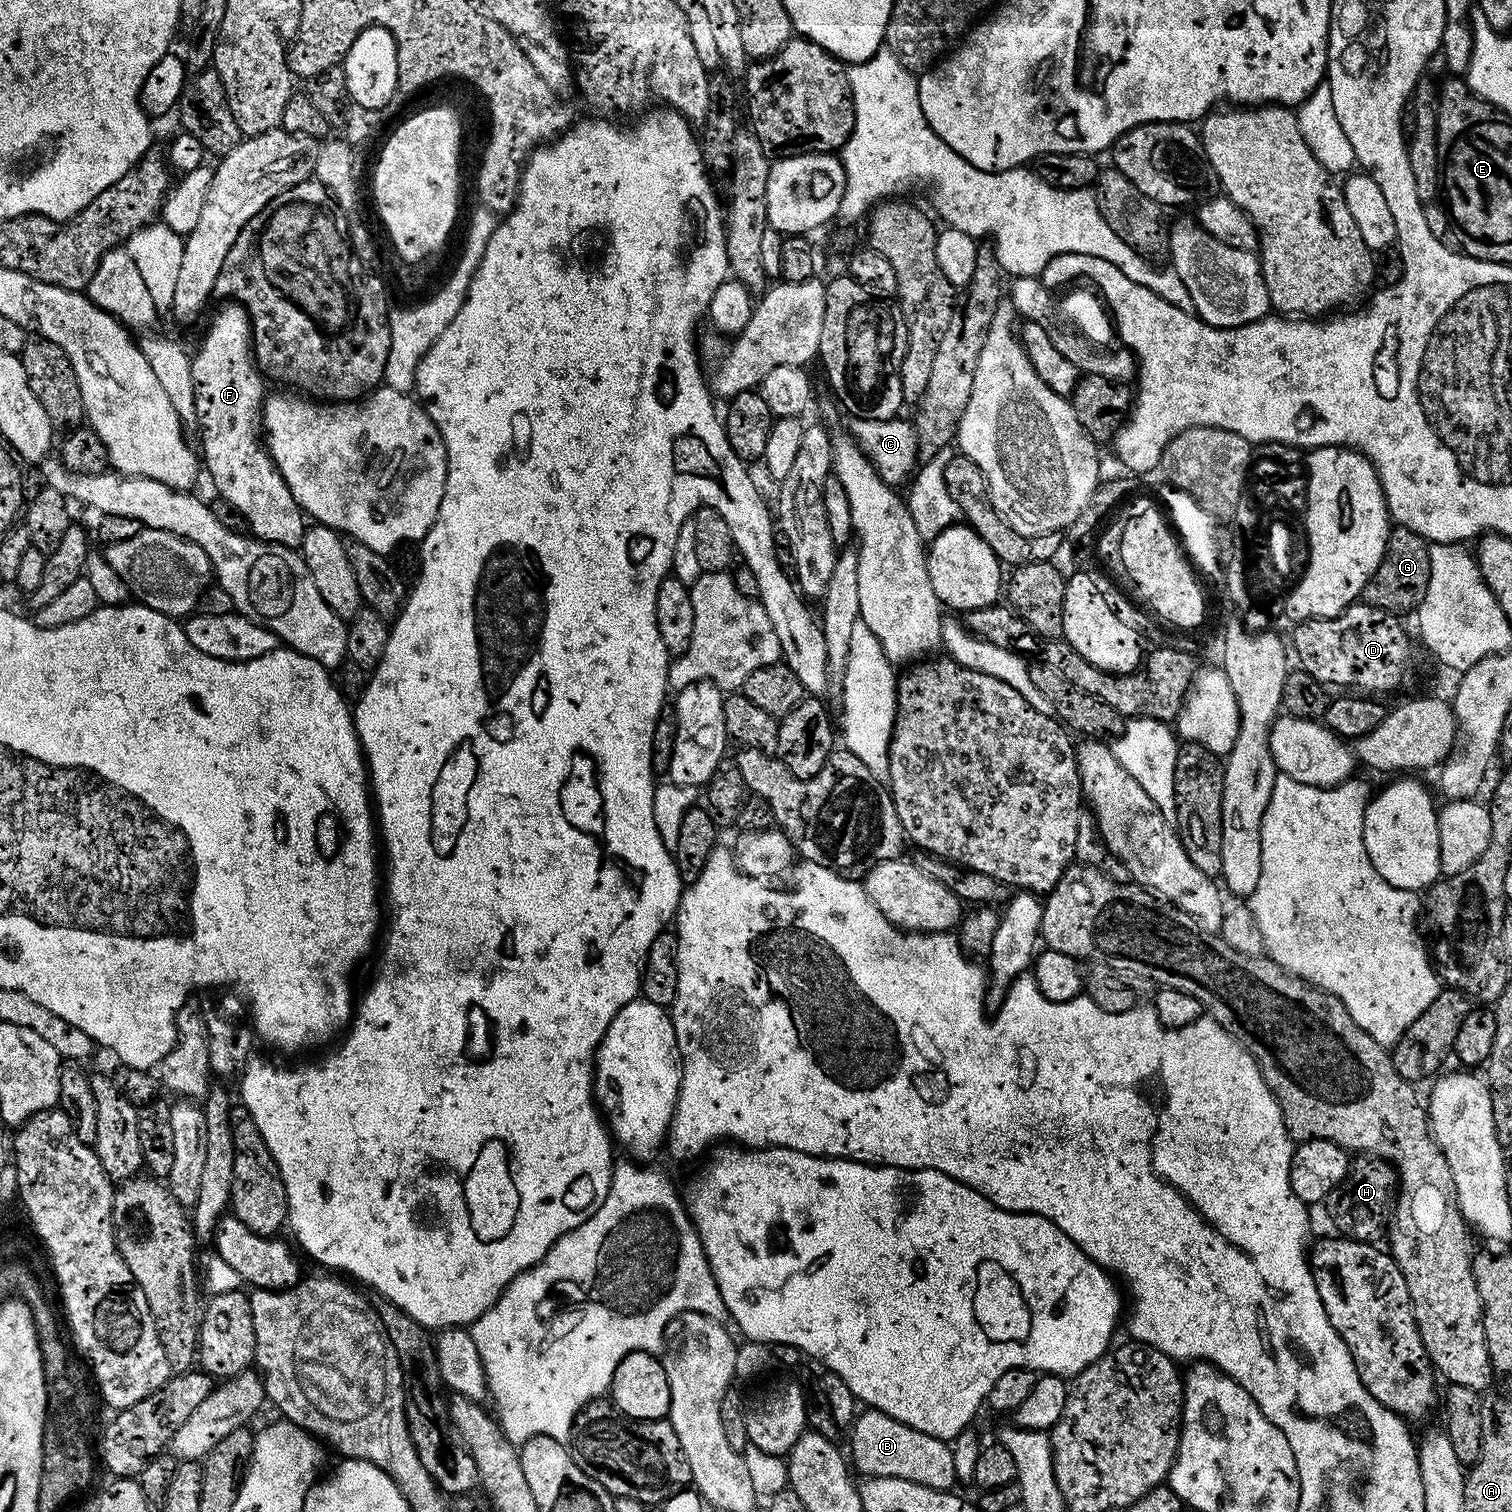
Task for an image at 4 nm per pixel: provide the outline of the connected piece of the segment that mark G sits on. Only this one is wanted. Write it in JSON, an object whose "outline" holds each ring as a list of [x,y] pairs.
{"outline":[[[1393,527],[1388,533],[1382,562],[1378,562],[1378,570],[1374,570],[1364,587],[1363,603],[1403,617],[1404,612],[1415,613],[1422,598],[1426,598],[1426,586],[1430,586],[1429,541],[1423,540],[1417,532],[1409,528]]]}

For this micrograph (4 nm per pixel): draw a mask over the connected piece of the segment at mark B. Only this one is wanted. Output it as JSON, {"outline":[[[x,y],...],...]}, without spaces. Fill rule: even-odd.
{"outline":[[[877,1408],[861,1411],[851,1425],[850,1431],[850,1460],[855,1471],[861,1472],[861,1477],[906,1478],[910,1482],[918,1482],[931,1488],[948,1490],[953,1487],[952,1483],[956,1480],[956,1456],[948,1449],[951,1447],[945,1441],[930,1434],[922,1434],[922,1430],[914,1430],[882,1414]]]}

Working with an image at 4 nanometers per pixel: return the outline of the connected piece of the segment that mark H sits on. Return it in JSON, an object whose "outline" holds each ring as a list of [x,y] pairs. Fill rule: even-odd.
{"outline":[[[1367,1154],[1357,1155],[1349,1163],[1342,1182],[1330,1190],[1326,1201],[1328,1216],[1341,1237],[1365,1242],[1379,1241],[1379,1236],[1381,1239],[1388,1231],[1397,1191],[1396,1170],[1387,1160],[1377,1160]]]}

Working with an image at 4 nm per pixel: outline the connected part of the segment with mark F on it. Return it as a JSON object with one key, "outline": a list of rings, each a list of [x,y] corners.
{"outline":[[[228,302],[224,309],[217,314],[212,320],[212,329],[204,338],[200,349],[197,350],[196,356],[191,357],[192,377],[194,378],[194,402],[196,403],[195,423],[200,423],[200,444],[202,449],[202,464],[206,469],[206,476],[212,479],[212,484],[216,487],[215,495],[219,499],[230,502],[230,506],[234,506],[246,518],[248,523],[248,532],[255,539],[265,540],[267,544],[284,544],[288,548],[299,549],[302,538],[304,537],[304,529],[306,527],[305,513],[301,512],[300,504],[294,498],[294,494],[290,494],[290,486],[286,486],[286,482],[282,478],[282,474],[276,468],[276,463],[272,460],[272,456],[268,453],[267,447],[262,443],[262,405],[266,399],[266,391],[264,392],[265,377],[259,368],[256,367],[256,361],[252,355],[252,322],[248,318],[248,312],[243,306],[235,302]]]}

